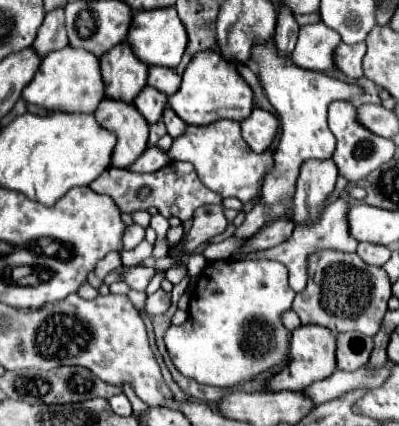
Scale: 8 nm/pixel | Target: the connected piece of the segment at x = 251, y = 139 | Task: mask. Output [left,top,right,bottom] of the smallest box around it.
[240,108,278,152]

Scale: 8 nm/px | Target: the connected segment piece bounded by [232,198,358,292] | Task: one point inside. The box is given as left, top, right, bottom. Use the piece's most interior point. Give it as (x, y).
(331, 230)

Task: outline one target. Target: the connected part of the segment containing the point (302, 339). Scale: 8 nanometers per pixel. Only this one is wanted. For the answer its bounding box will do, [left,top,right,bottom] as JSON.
[264,324,336,392]

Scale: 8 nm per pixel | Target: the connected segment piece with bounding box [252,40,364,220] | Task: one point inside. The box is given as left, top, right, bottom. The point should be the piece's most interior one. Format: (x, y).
(301, 97)

